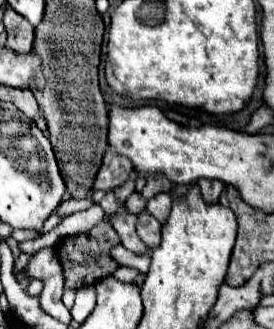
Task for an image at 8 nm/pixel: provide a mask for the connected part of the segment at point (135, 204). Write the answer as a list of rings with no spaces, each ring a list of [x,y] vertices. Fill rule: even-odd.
[[[134,192],[134,194],[130,194],[130,198],[126,200],[126,206],[128,206],[128,210],[132,210],[132,214],[138,214],[138,212],[144,210],[146,200],[142,198],[140,192]]]

